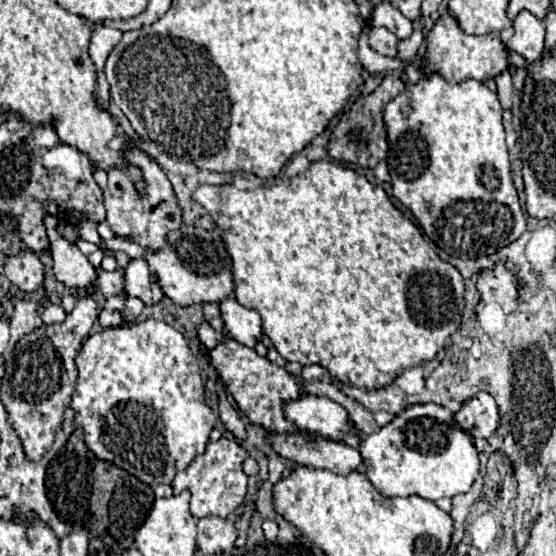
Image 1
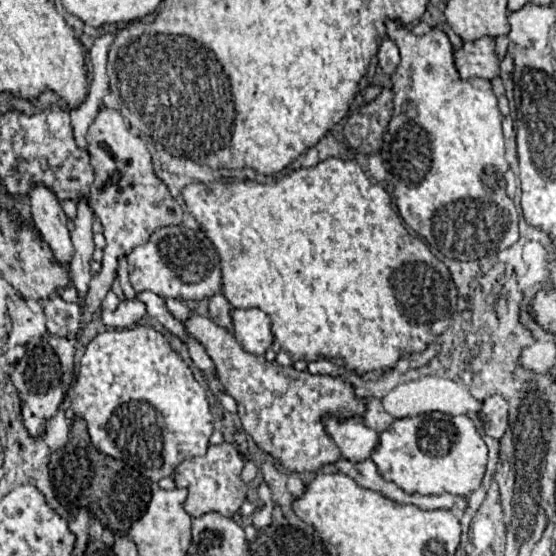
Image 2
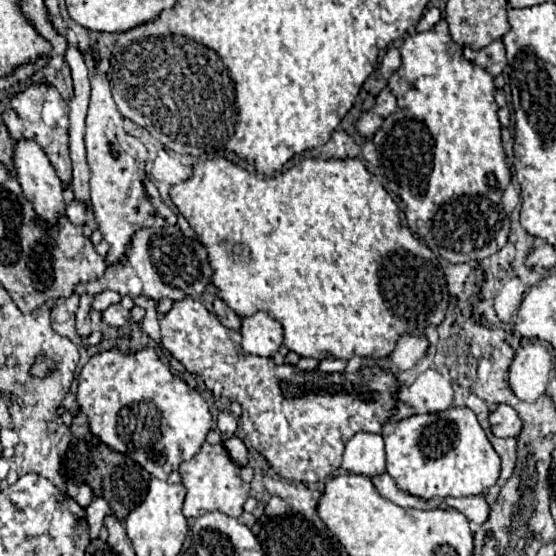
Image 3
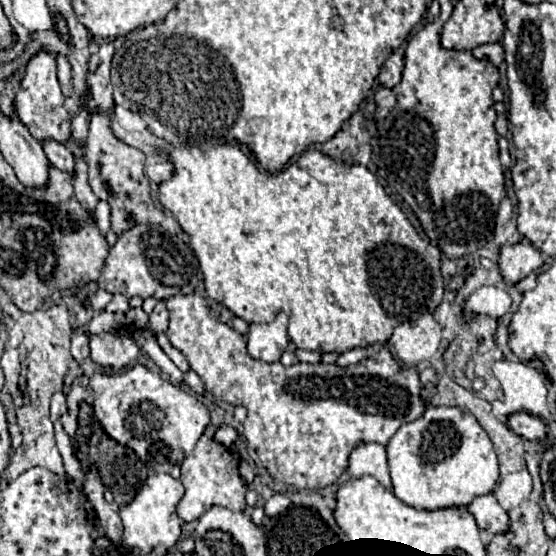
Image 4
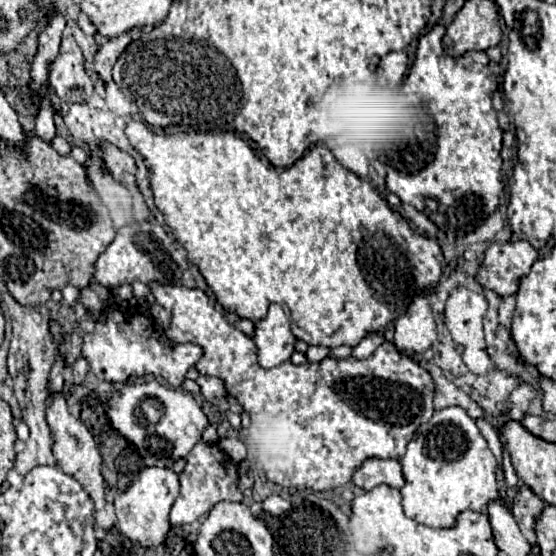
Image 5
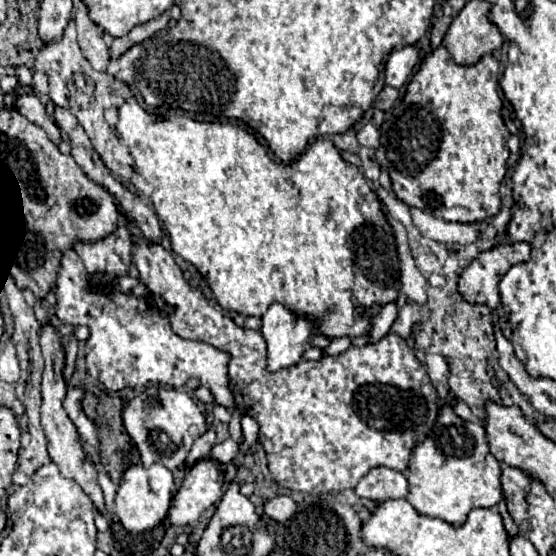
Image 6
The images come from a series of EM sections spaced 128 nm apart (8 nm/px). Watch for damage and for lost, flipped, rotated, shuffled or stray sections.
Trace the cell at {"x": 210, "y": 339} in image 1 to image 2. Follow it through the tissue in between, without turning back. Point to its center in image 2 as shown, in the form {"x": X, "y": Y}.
{"x": 176, "y": 307}

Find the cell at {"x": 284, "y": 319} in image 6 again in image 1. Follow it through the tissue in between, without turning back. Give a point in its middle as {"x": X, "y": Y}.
{"x": 245, "y": 325}

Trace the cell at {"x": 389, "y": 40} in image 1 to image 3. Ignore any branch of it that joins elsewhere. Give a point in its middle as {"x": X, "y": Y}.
{"x": 391, "y": 61}

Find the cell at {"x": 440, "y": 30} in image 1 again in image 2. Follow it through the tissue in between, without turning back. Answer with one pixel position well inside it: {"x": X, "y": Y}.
{"x": 478, "y": 59}

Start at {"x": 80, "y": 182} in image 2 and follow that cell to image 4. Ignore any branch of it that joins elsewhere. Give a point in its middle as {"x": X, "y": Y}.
{"x": 40, "y": 104}

